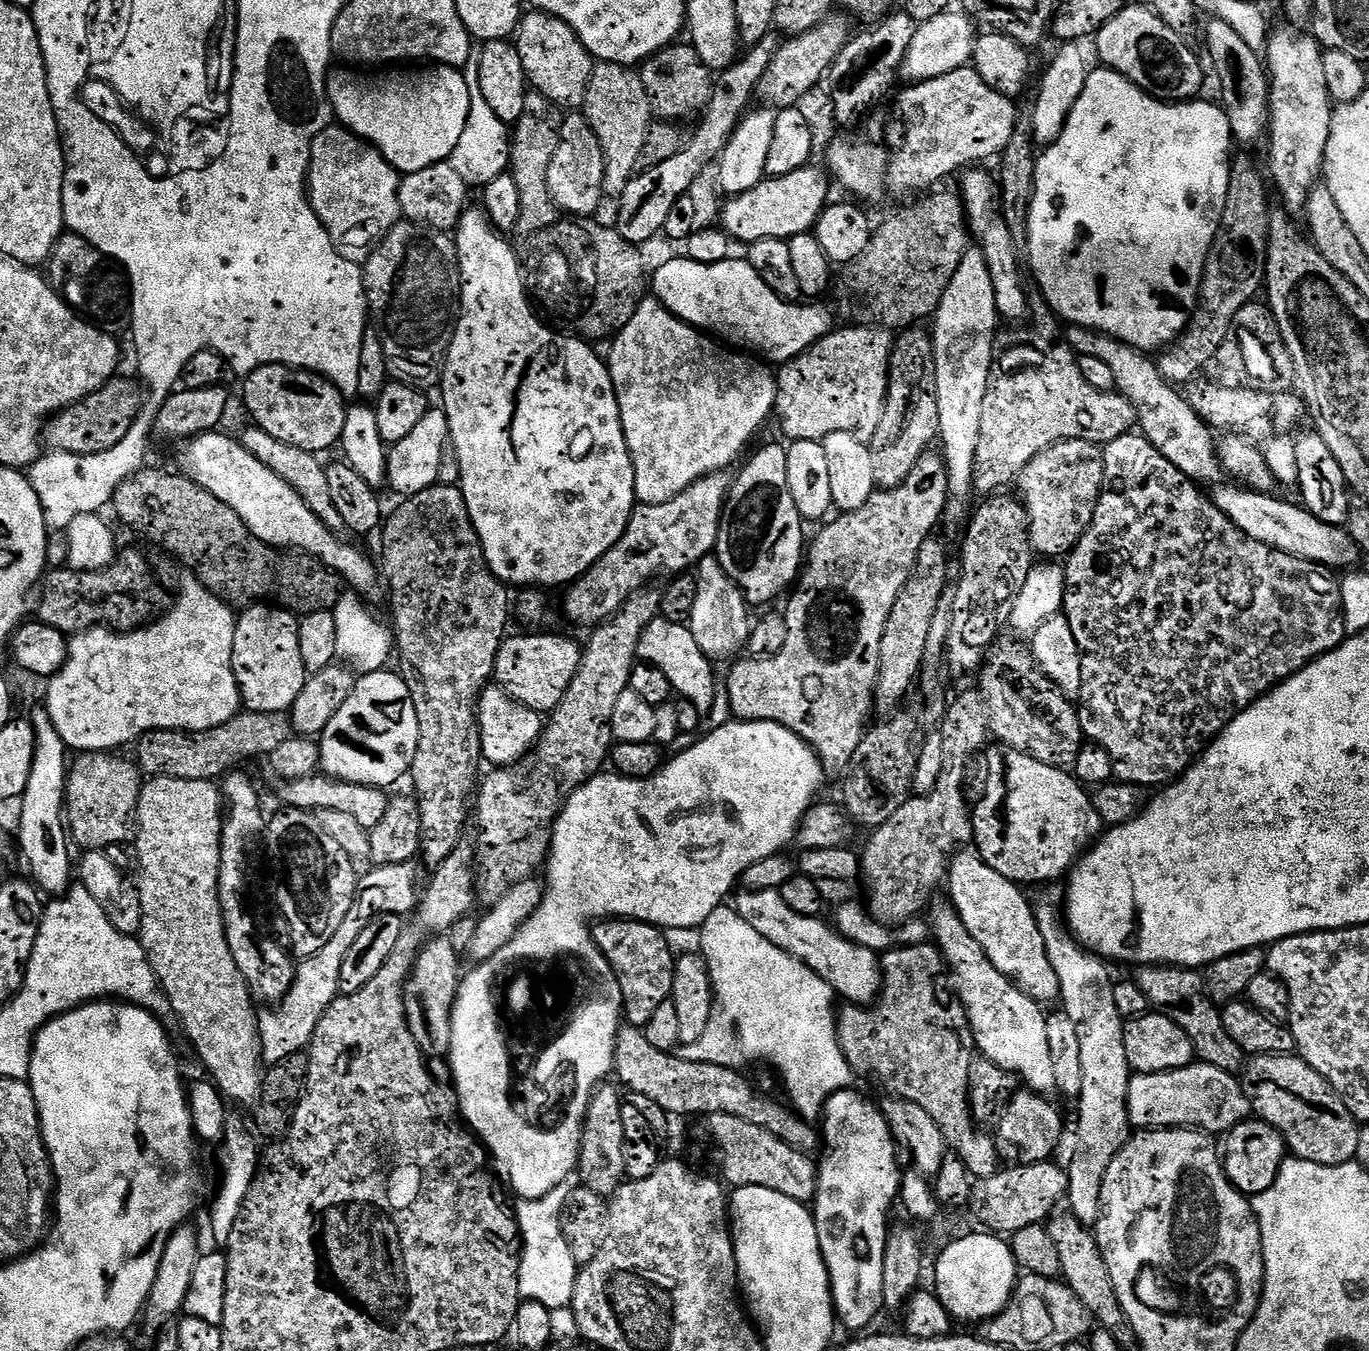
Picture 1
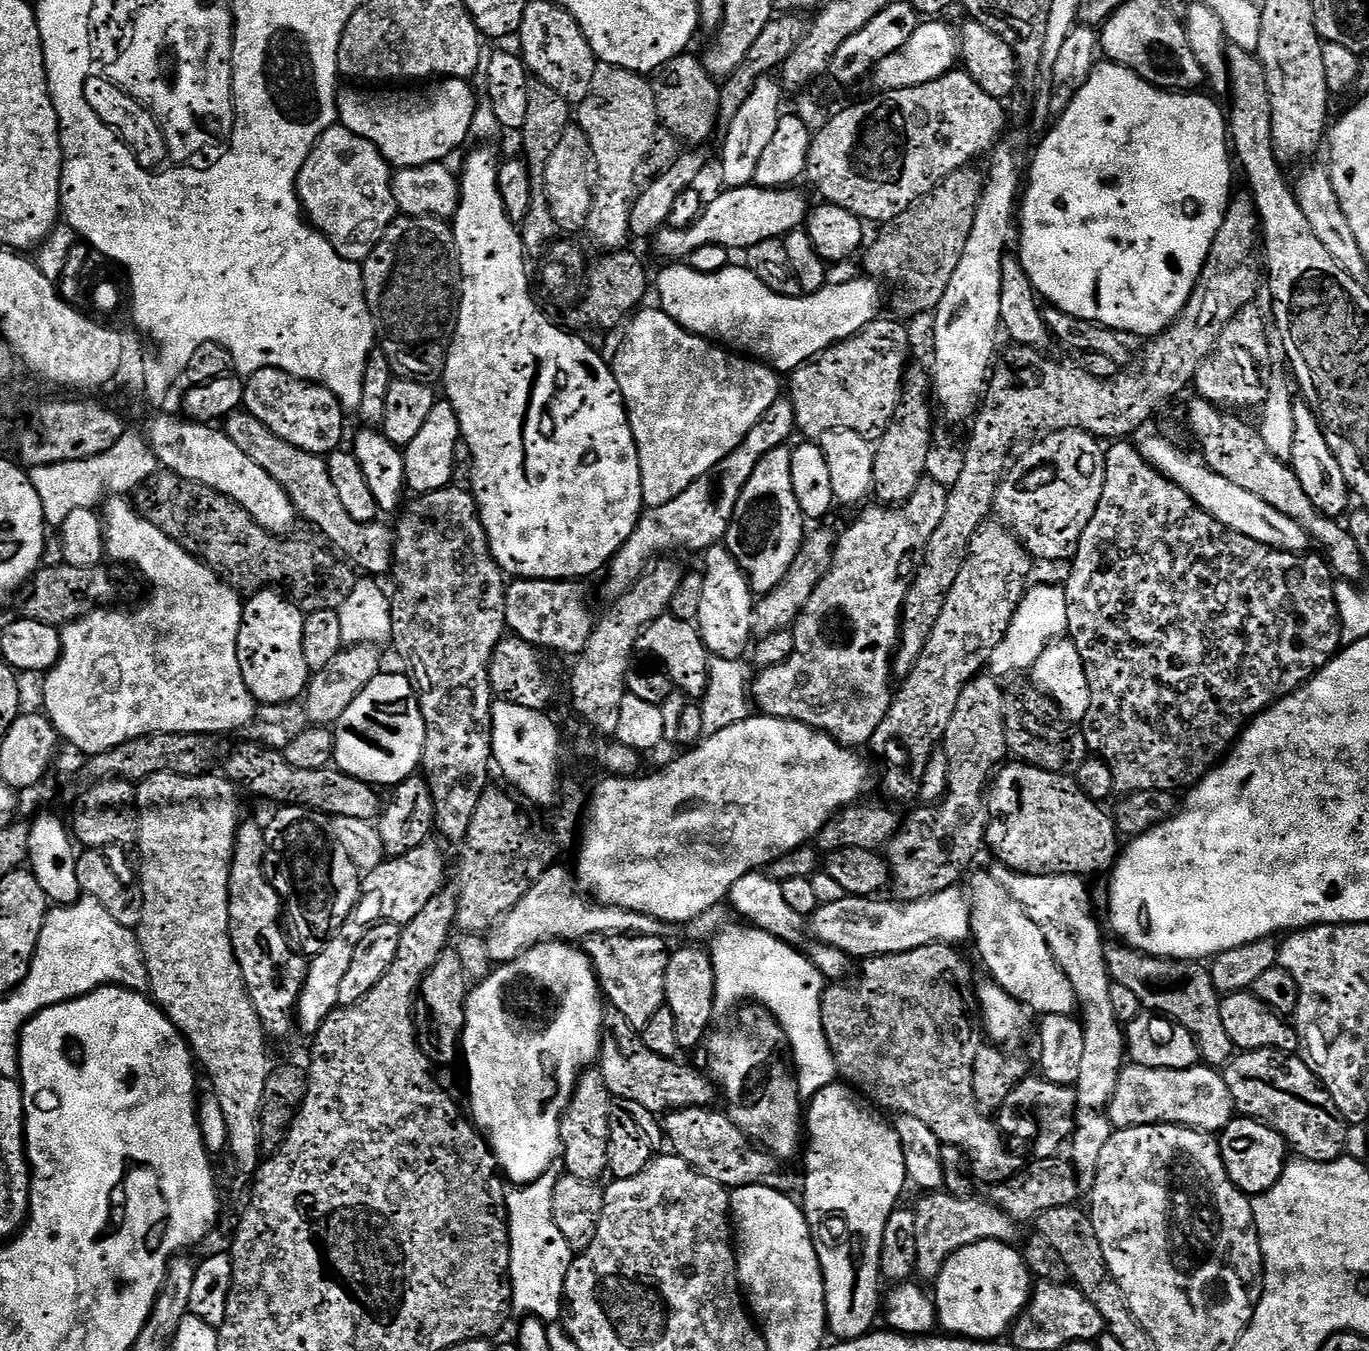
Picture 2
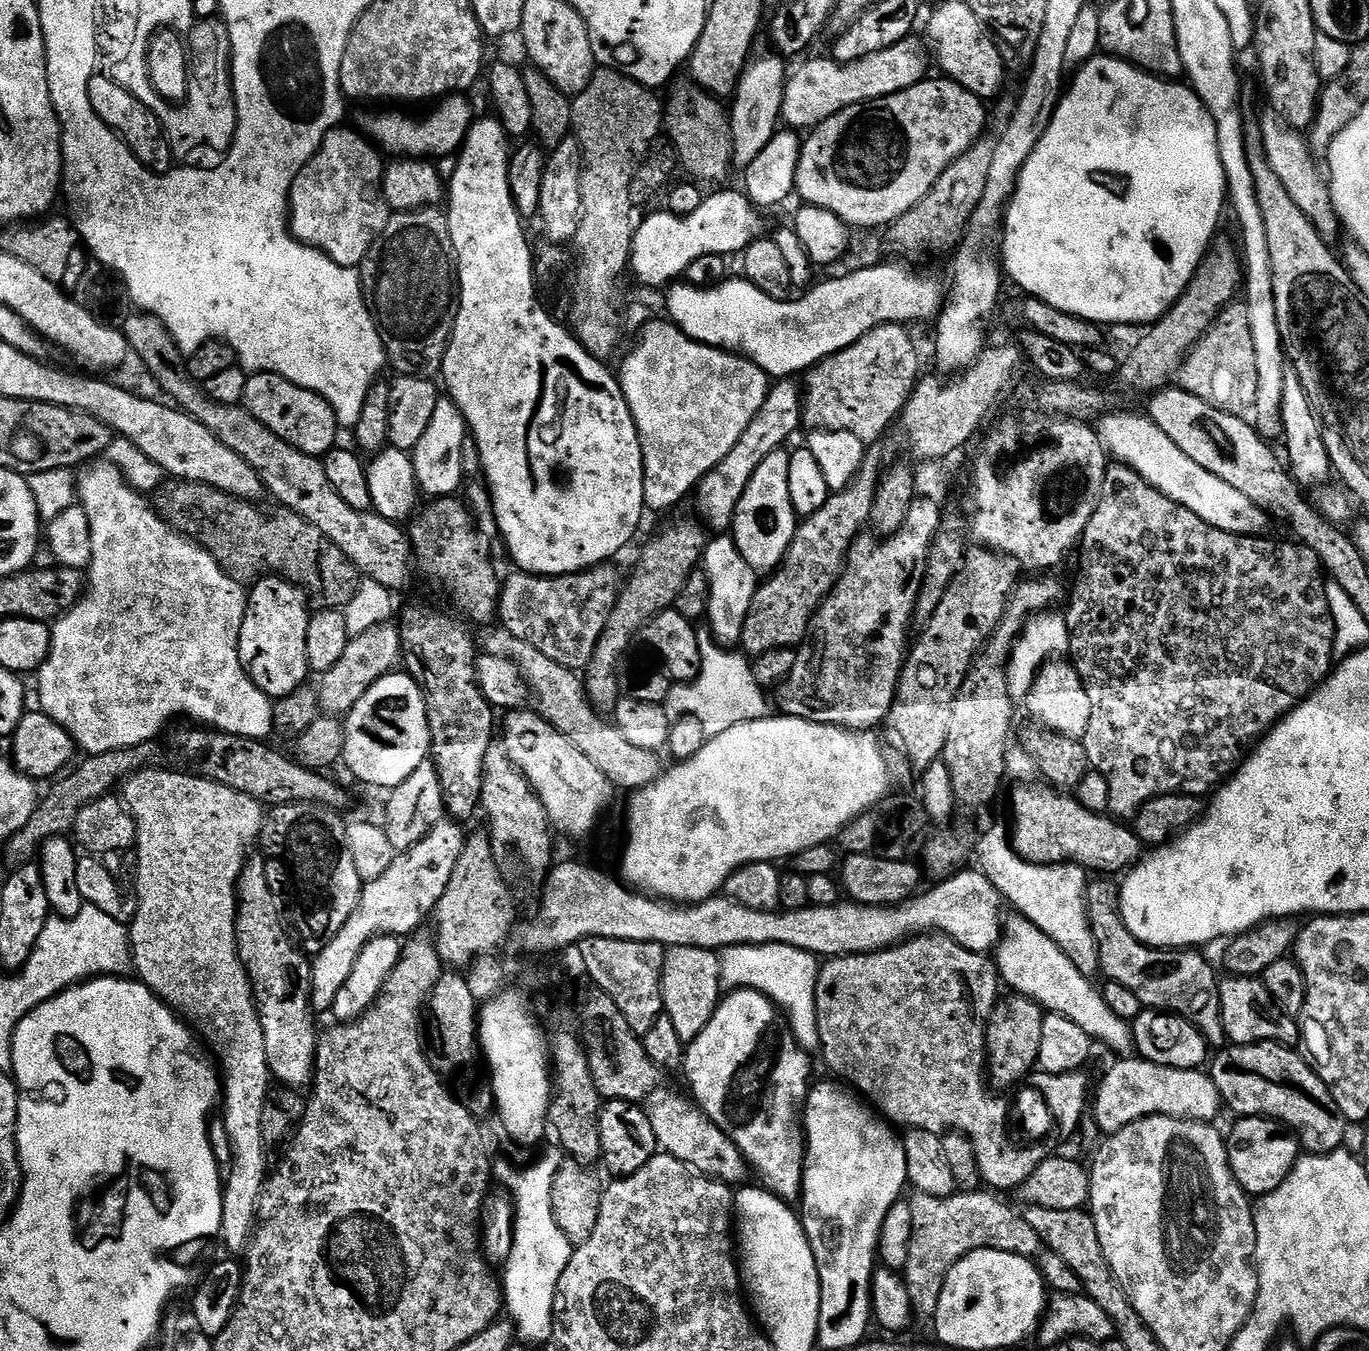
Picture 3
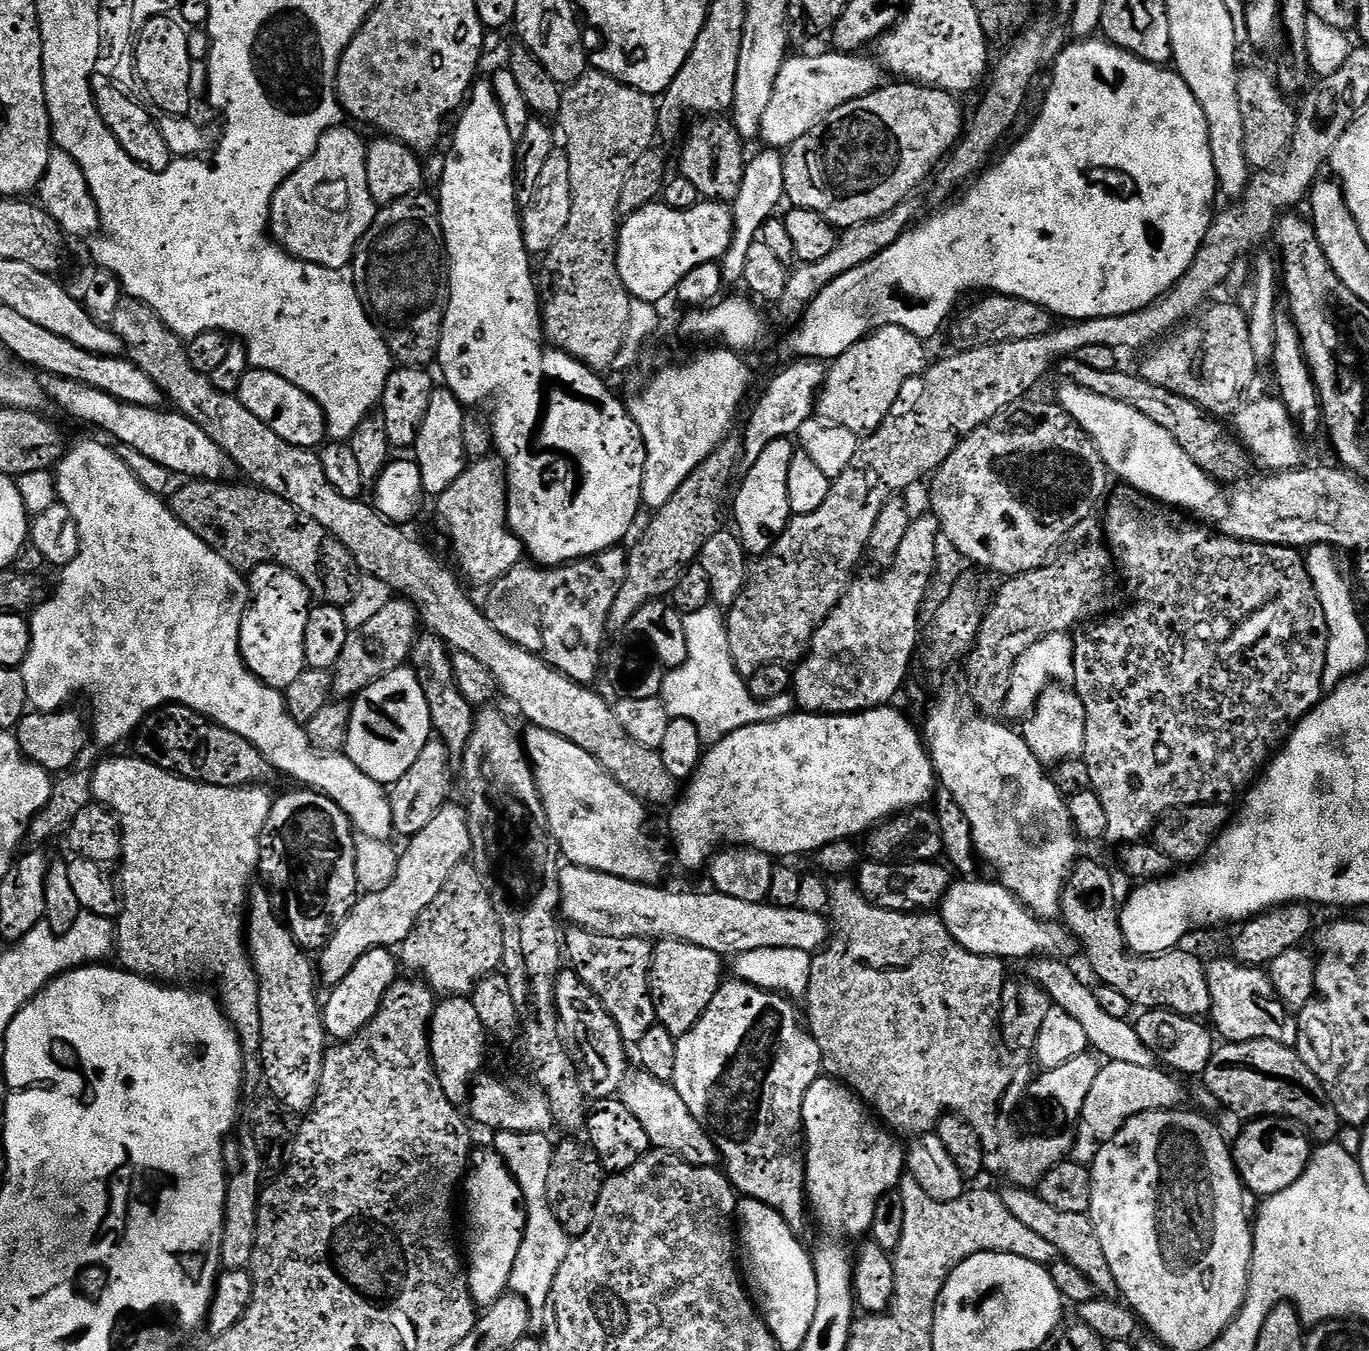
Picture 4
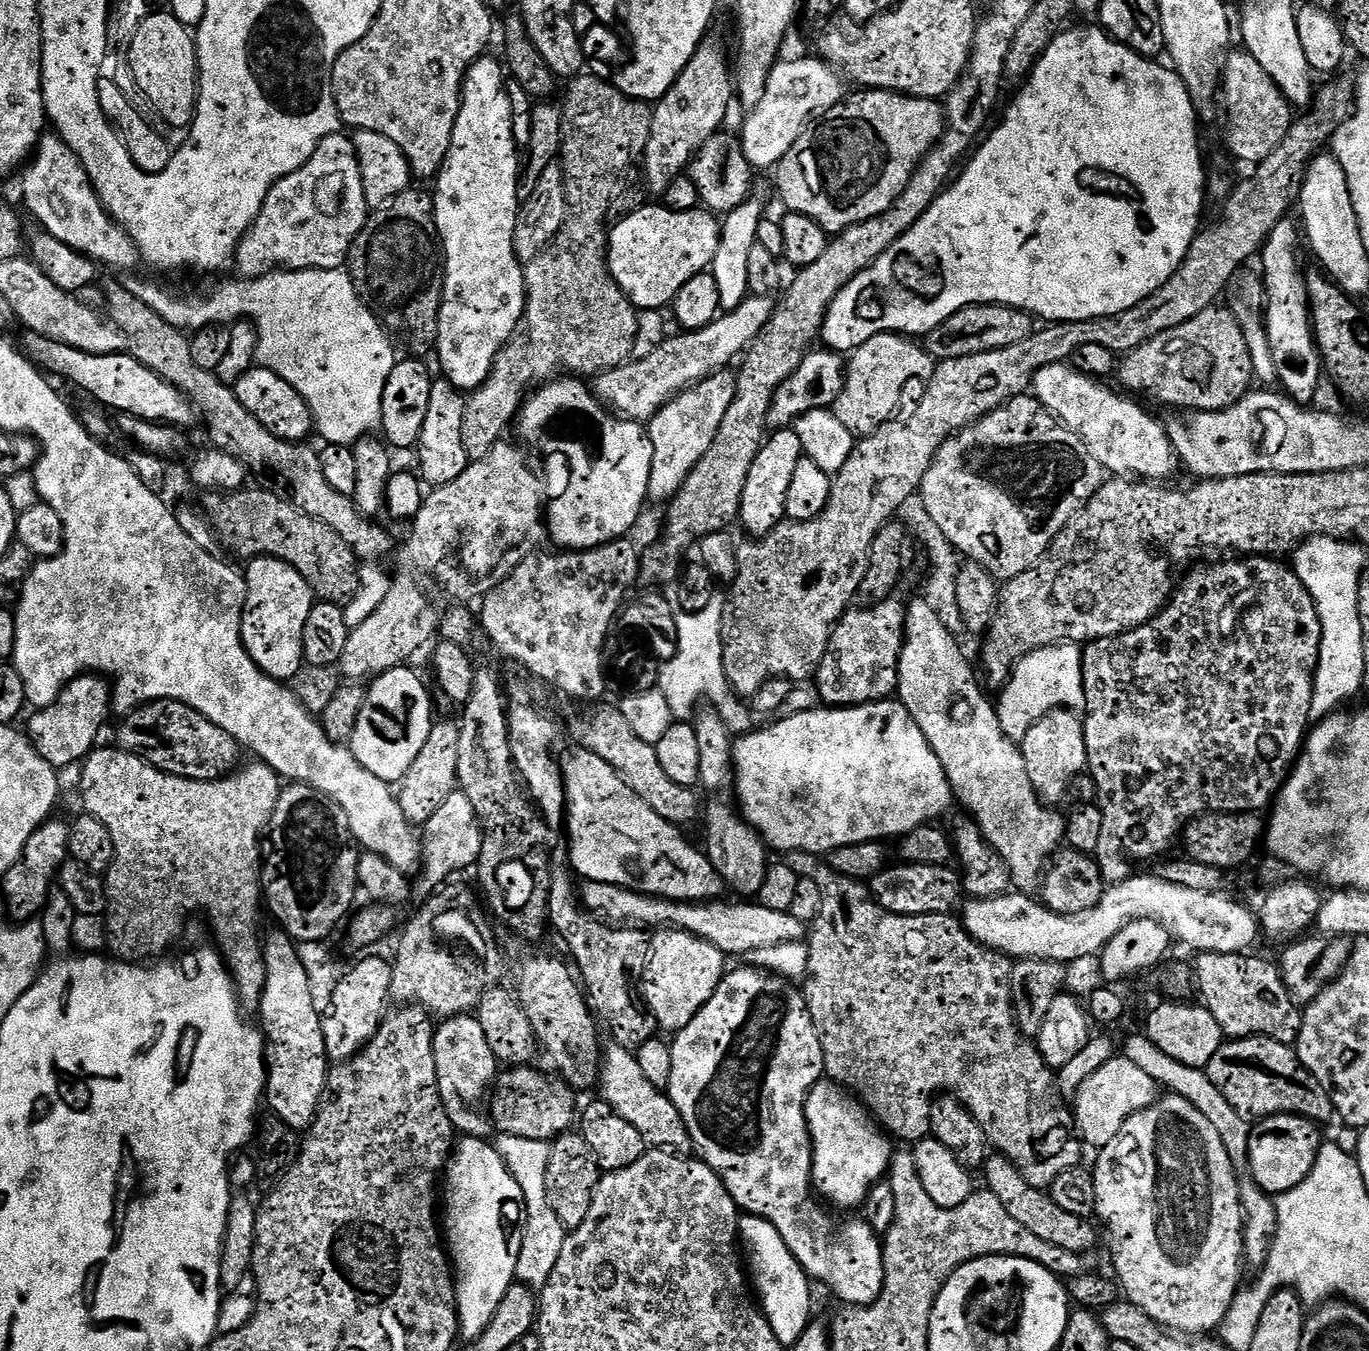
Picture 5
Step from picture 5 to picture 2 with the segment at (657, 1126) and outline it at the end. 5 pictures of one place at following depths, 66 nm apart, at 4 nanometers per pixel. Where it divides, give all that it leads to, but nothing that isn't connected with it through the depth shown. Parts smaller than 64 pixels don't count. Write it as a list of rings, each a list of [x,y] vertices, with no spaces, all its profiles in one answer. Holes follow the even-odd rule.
[[[715,1107],[677,1108],[665,1115],[662,1127],[671,1151],[682,1157],[694,1170],[714,1178],[723,1188],[735,1190],[761,1184],[788,1194],[793,1190],[792,1176],[785,1165],[770,1152],[757,1146],[738,1126],[732,1124],[725,1111],[715,1112]]]

